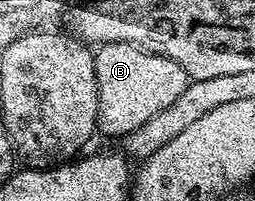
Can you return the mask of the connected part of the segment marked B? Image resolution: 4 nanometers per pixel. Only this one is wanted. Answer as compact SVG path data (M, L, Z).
M127 42L97 47L94 67L98 89L98 130L115 136L132 132L139 124L144 124L144 120L168 108L168 104L173 104L180 92L184 92L188 81L184 68L180 68L176 60L149 54Z

